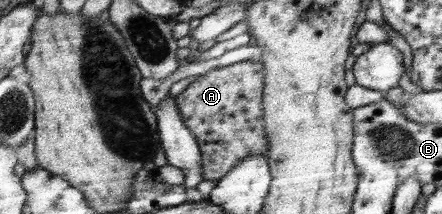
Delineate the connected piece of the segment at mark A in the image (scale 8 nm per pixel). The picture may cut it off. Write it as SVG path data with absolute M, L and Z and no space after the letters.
M253 61L213 68L176 96L184 123L200 142L204 180L217 182L224 179L249 155L269 152L263 109L264 73L264 64Z

